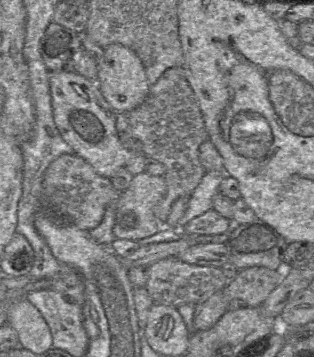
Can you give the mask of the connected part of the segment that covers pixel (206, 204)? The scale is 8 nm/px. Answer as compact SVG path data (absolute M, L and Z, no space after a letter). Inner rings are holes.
M206 172L202 180L192 192L187 210L179 220L177 228L183 228L192 219L212 209L213 197L219 192L224 174Z

